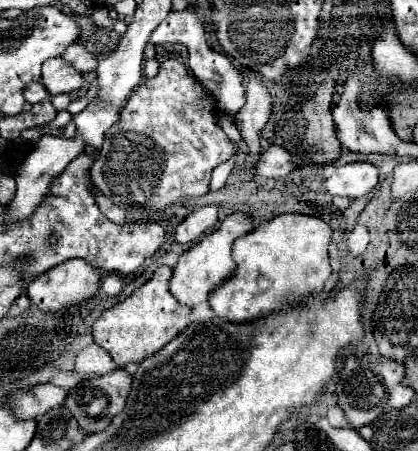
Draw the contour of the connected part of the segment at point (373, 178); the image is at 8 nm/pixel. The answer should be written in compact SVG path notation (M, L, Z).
M355 161L339 167L337 175L331 175L327 181L305 181L311 191L327 191L331 195L341 195L349 199L365 197L379 183L379 171L367 161Z

